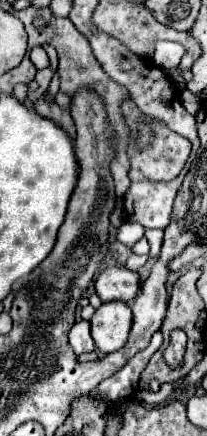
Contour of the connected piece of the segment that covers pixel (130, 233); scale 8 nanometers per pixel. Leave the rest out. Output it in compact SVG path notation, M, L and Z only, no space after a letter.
M123 222L119 228L117 228L117 240L123 242L125 246L133 246L139 238L143 236L143 230L137 222Z

